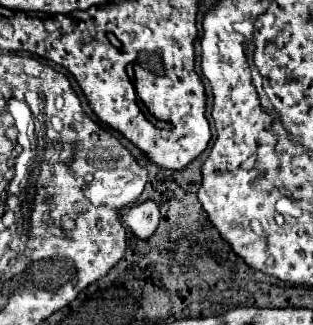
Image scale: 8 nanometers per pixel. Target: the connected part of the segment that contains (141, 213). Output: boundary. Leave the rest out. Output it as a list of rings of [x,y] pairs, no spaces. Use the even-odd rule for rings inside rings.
[[[143,202],[129,208],[125,224],[135,232],[135,236],[151,236],[159,226],[159,208],[155,202]]]

